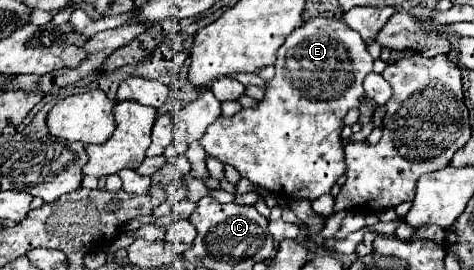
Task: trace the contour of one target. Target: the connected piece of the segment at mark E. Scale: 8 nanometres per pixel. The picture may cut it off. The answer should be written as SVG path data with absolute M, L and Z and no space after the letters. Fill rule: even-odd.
M322 17L310 19L296 29L276 55L276 75L266 83L264 99L260 99L254 109L240 109L228 119L220 117L212 127L208 127L200 143L208 155L216 157L224 165L232 165L238 169L240 177L270 189L276 197L314 201L316 197L330 193L332 185L346 171L340 139L344 125L342 119L350 109L360 107L360 99L364 97L362 81L372 71L374 59L356 31L348 29L342 21Z

